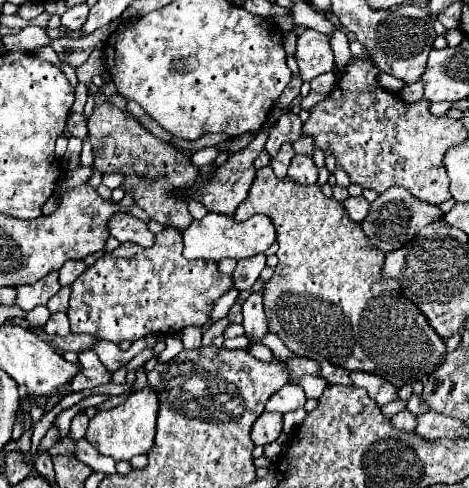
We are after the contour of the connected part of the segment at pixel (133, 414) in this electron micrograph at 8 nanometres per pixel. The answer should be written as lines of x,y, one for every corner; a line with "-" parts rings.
147,385
141,391
135,391
133,395
129,395
125,403
121,403
113,409
95,413
95,417
89,423
85,439
93,447
97,447
97,451
101,455
109,455
115,461
129,461
135,455
149,453
149,449
153,447
157,411
159,411
159,399
157,399
155,391
151,389
151,385

